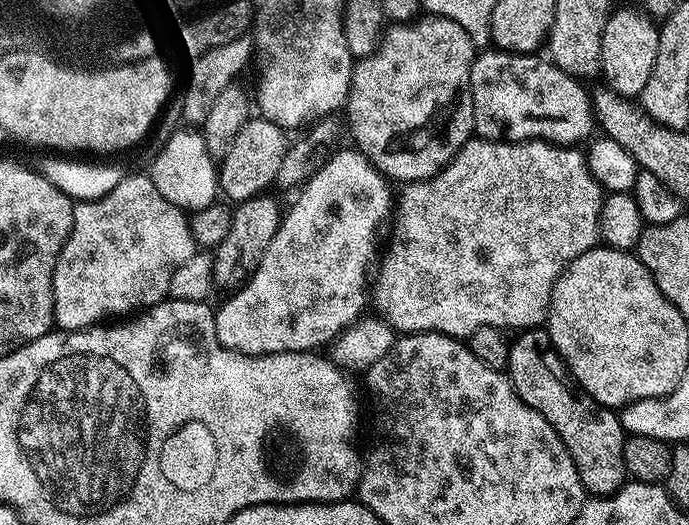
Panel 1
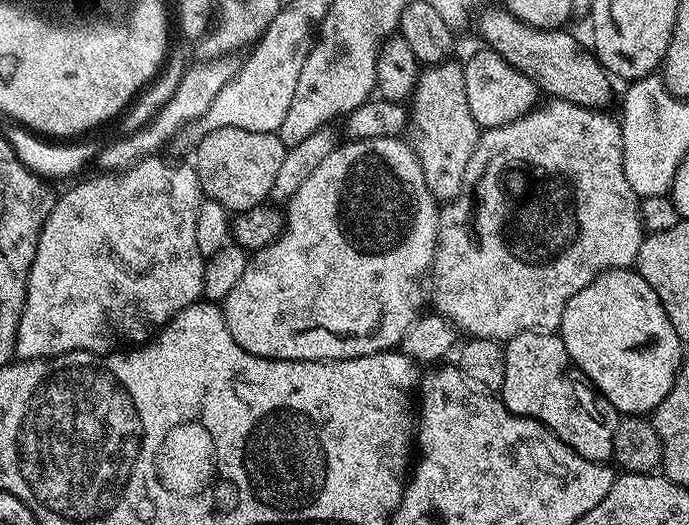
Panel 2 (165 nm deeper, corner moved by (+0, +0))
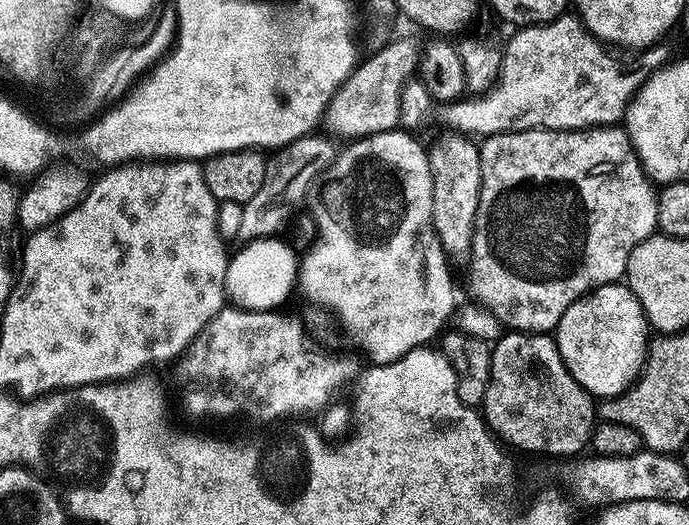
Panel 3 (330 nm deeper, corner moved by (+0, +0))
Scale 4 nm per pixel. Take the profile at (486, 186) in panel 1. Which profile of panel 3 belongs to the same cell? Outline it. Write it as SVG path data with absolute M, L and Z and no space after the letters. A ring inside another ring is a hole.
M601 126L598 128L575 128L572 132L566 130L554 130L553 128L531 128L530 130L522 130L521 132L500 132L497 136L483 137L482 143L479 145L480 165L482 166L482 186L480 187L480 211L482 213L482 228L484 224L484 232L477 231L472 237L472 248L467 253L468 260L468 288L472 291L471 299L475 303L480 304L484 308L489 308L505 329L515 330L517 332L527 332L529 334L548 334L558 326L558 322L562 318L562 314L566 314L566 310L578 298L582 298L588 292L593 292L596 288L601 288L607 284L617 283L624 276L626 270L626 262L630 258L630 250L634 250L634 246L638 246L638 242L645 240L647 236L653 235L657 231L658 225L658 195L657 189L654 187L653 181L644 175L644 168L640 165L640 160L636 156L636 151L632 149L632 143L628 137L628 133L620 126Z

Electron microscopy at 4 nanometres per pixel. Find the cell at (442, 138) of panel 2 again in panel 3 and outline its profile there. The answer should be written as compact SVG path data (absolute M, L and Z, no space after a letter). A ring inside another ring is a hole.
M464 134L448 135L452 136L442 137L433 148L430 148L428 161L432 171L432 189L434 190L432 221L445 253L455 258L460 255L463 257L472 248L474 229L481 215L482 166L480 165L480 150L475 139Z

